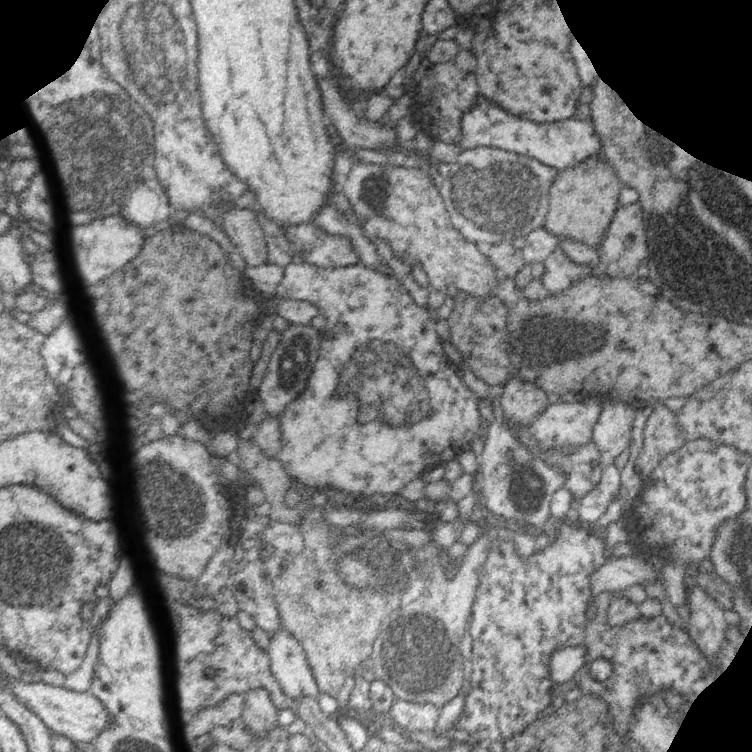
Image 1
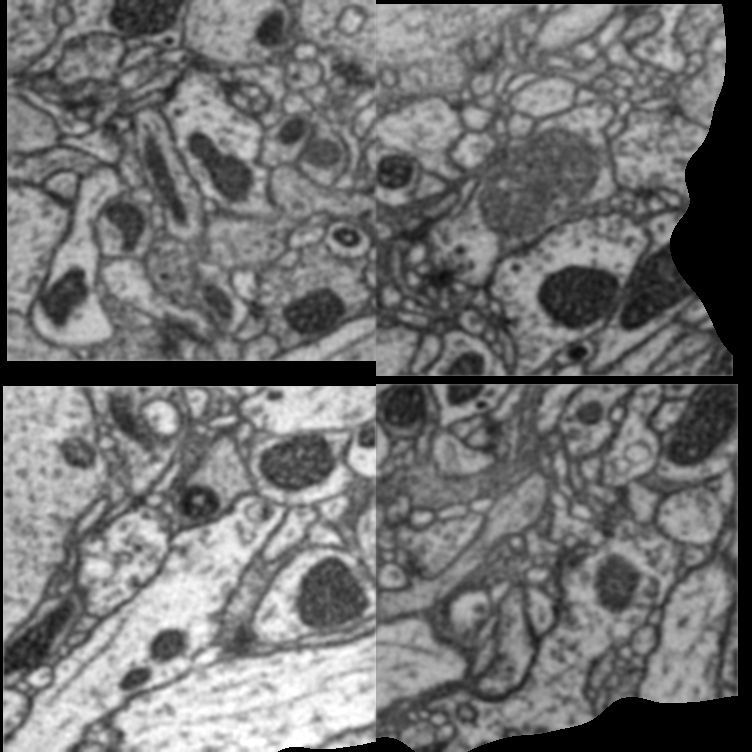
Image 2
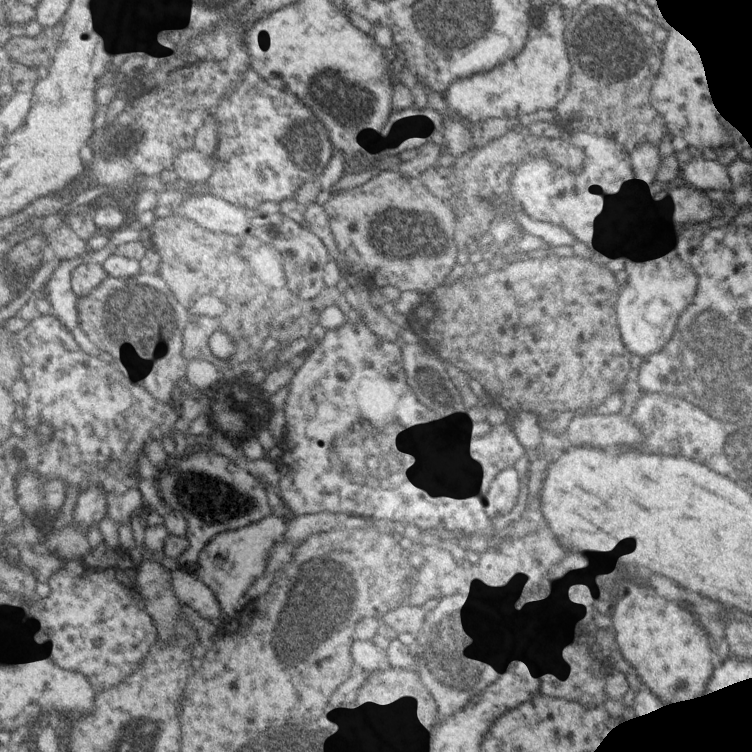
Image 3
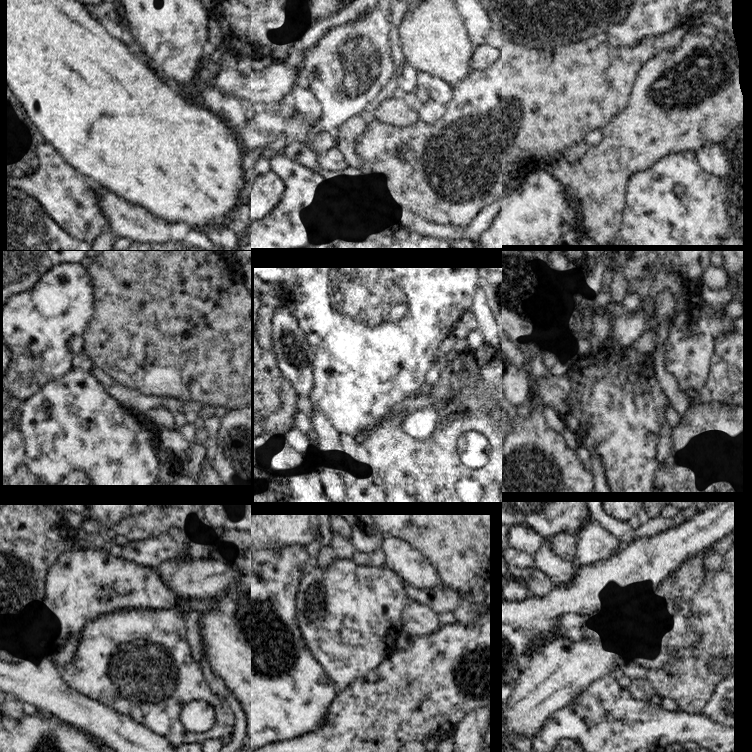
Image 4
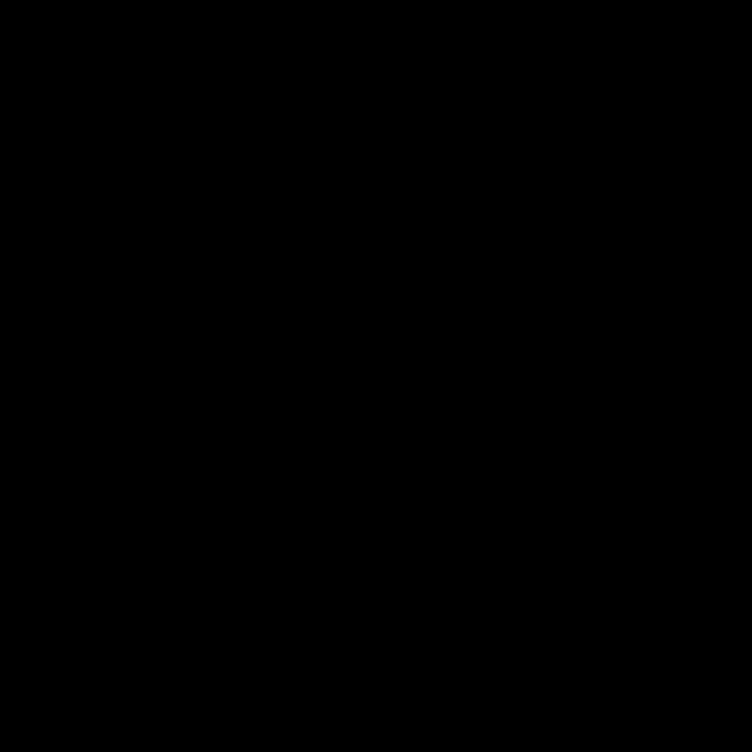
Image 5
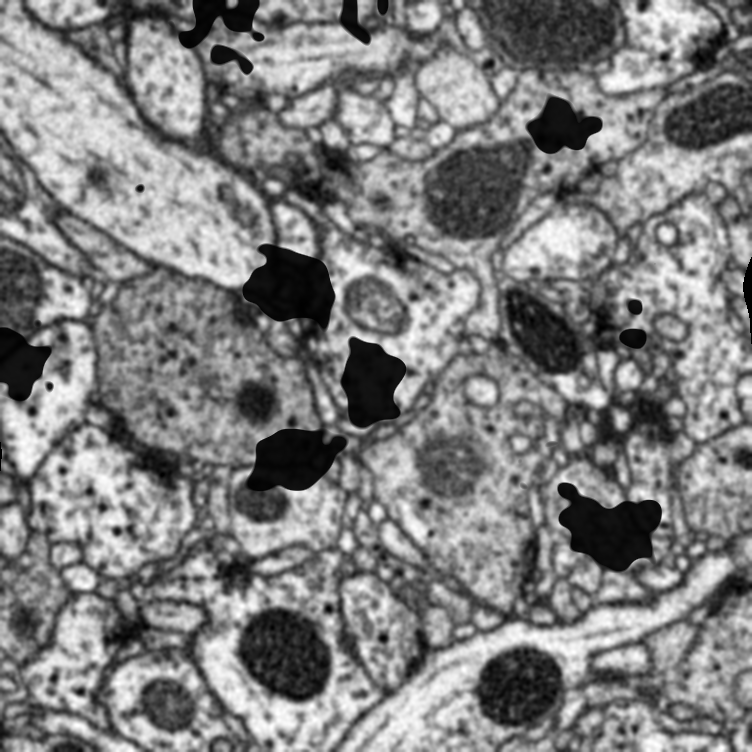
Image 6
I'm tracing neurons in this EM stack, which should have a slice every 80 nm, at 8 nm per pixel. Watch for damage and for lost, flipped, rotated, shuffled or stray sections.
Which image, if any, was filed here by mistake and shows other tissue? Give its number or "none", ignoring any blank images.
2

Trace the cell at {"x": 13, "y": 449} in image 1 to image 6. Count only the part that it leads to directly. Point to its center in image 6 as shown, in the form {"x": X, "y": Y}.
{"x": 64, "y": 675}

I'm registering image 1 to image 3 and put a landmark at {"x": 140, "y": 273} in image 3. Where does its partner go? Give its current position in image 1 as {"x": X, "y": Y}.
{"x": 381, "y": 678}

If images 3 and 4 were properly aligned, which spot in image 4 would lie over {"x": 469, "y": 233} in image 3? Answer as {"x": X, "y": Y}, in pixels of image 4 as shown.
{"x": 203, "y": 438}

